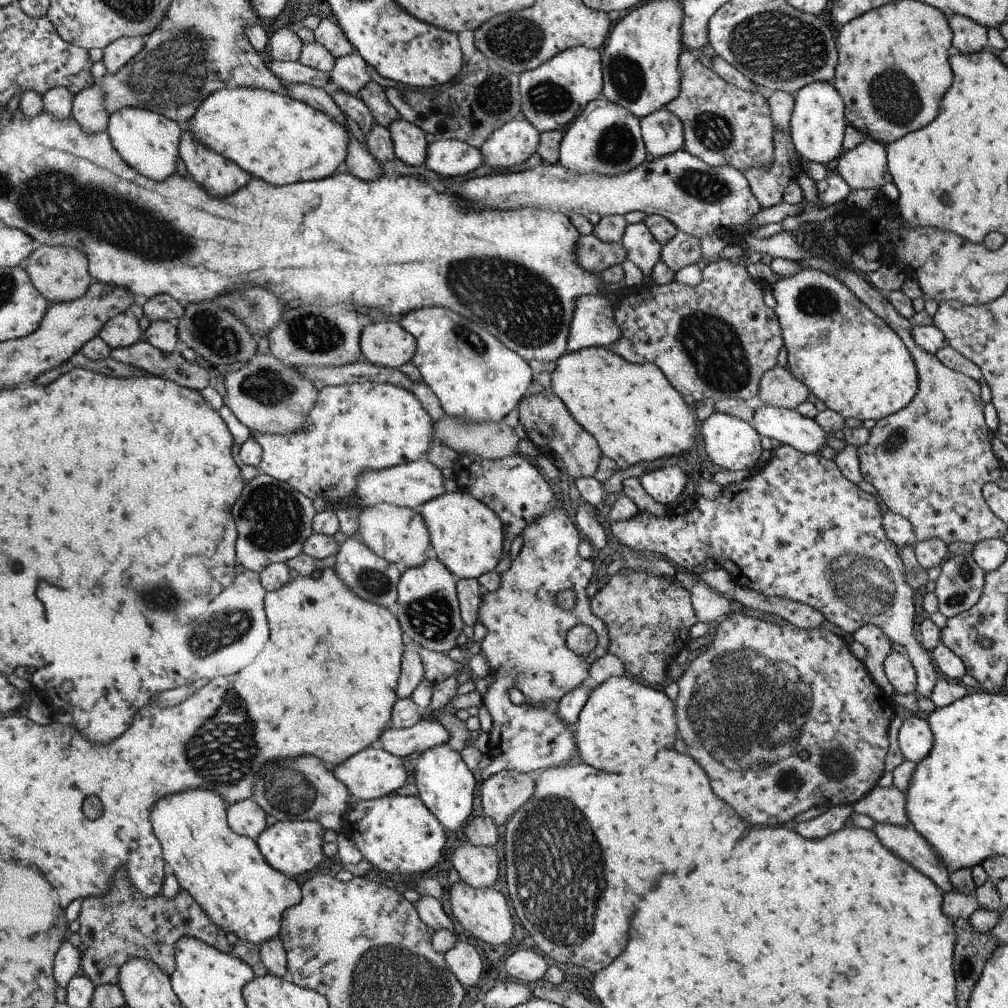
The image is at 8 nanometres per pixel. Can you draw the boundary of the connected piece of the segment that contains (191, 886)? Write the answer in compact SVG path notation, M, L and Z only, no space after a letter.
M194 787L166 795L152 808L152 825L161 841L162 852L165 852L166 864L176 876L180 888L197 900L215 924L240 940L257 945L278 936L284 912L301 902L301 886L268 863L257 841L230 828L227 800L220 793L206 787Z

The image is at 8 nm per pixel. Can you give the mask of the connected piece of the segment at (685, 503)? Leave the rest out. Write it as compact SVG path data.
M780 445L777 448L771 450L771 457L768 464L760 468L759 472L754 475L750 475L750 478L746 478L742 482L736 484L729 484L723 487L721 496L717 499L705 499L699 494L692 494L686 497L676 508L669 510L666 515L657 517L650 513L638 512L634 517L624 521L611 522L610 526L612 536L618 540L620 544L632 548L636 552L656 552L660 556L664 556L672 564L676 564L678 568L686 568L686 570L692 571L693 566L698 564L704 564L706 560L715 561L718 568L722 567L726 569L731 576L733 576L736 584L744 587L754 589L758 592L763 592L766 596L779 596L786 597L790 600L807 604L817 611L820 611L828 622L832 622L834 626L838 626L840 630L844 630L846 634L854 634L860 627L864 625L876 625L879 626L888 638L896 644L902 644L908 651L910 662L913 664L917 674L917 689L912 695L898 695L893 694L891 696L894 702L904 706L910 711L918 711L916 705L916 698L918 696L926 696L930 698L930 693L935 687L937 680L941 677L938 668L935 666L931 652L927 651L918 641L918 638L913 635L914 630L914 590L906 582L905 568L903 560L900 556L900 549L892 542L886 534L883 527L883 513L880 509L880 504L876 501L876 498L870 493L866 493L860 489L857 484L854 484L851 480L848 480L843 474L838 465L830 459L826 459L820 453L810 453L809 455L803 452L797 451L790 445Z

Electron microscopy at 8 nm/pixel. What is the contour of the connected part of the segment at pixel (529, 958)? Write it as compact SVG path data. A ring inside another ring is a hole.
M532 950L514 952L504 962L508 976L522 980L522 983L544 980L543 976L548 965L550 966L550 961L546 957L542 957Z

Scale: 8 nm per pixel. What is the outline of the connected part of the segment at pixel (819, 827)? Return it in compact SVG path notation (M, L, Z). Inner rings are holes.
M851 804L831 806L824 814L796 824L796 832L804 838L822 838L846 826L845 822L854 812Z

